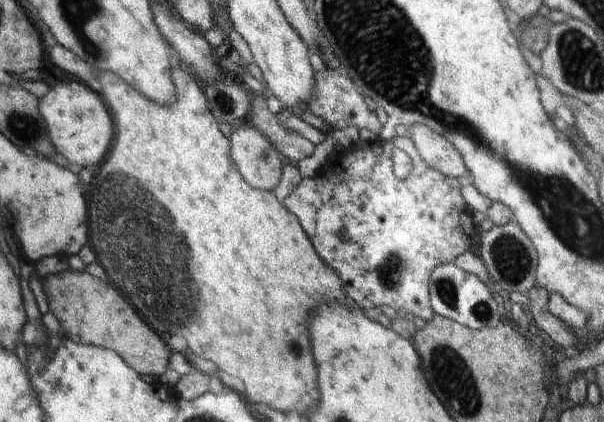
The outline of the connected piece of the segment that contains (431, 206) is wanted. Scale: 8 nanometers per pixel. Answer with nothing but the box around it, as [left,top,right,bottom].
[282,135,478,322]

